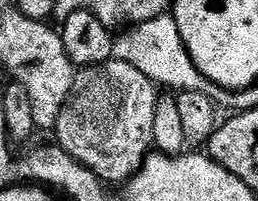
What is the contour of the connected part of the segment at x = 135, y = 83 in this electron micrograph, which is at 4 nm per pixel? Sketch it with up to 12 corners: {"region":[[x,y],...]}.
{"region":[[82,66],[56,145],[106,184],[153,146],[158,87],[139,68]]}

